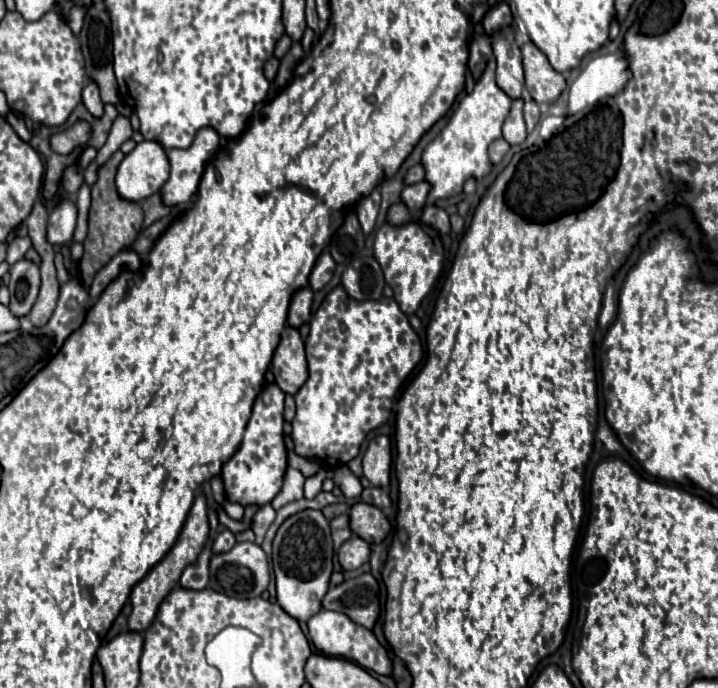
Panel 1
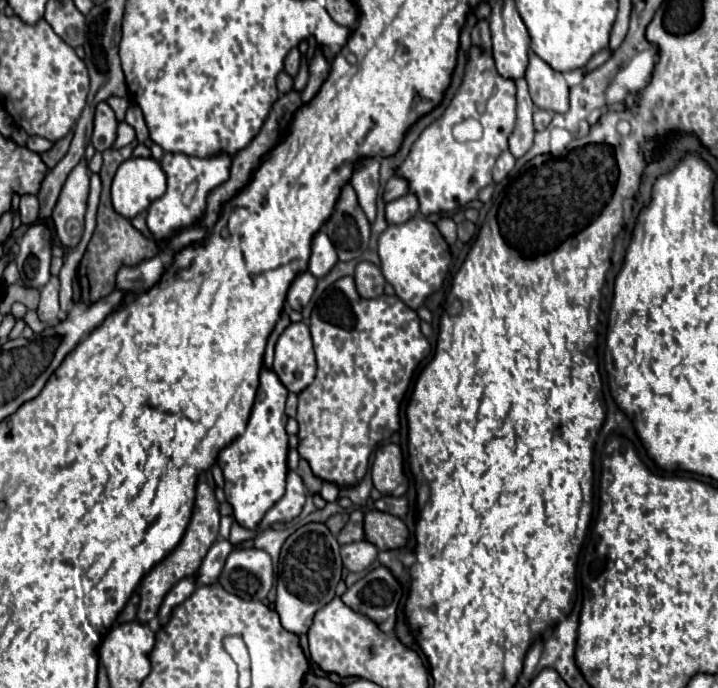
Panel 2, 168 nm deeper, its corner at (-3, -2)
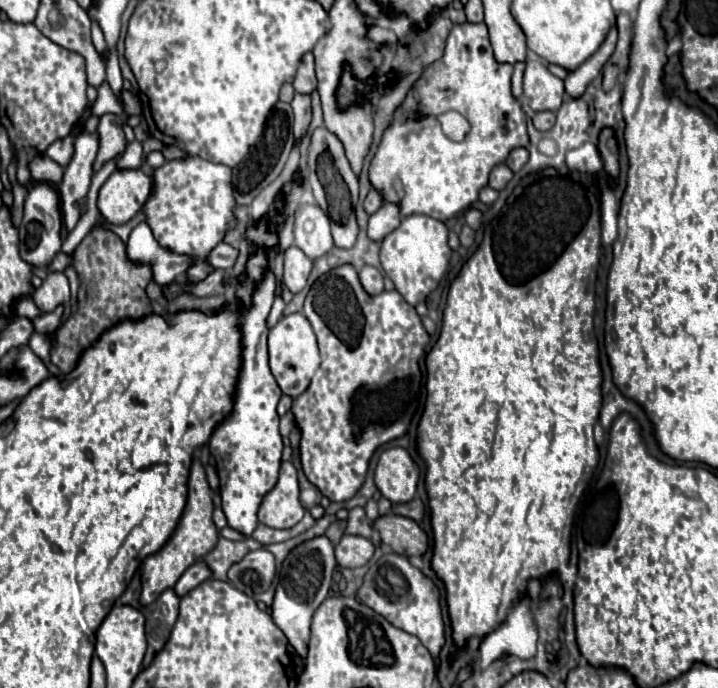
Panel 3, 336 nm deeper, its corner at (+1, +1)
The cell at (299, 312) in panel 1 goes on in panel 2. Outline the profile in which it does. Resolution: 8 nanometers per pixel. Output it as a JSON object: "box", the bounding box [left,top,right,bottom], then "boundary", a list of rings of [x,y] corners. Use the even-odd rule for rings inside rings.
{"box":[286,271,316,311],"boundary":[[[302,271],[302,273],[298,273],[296,279],[292,281],[292,285],[290,285],[290,289],[288,289],[286,303],[288,303],[292,309],[300,311],[300,309],[310,301],[314,289],[316,289],[316,277],[310,275],[310,271]]]}

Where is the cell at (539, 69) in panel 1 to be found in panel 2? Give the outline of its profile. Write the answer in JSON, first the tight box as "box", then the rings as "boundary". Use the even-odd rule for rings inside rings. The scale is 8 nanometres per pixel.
{"box":[526,53,569,113],"boundary":[[[530,53],[526,69],[530,97],[538,109],[552,113],[566,113],[569,109],[569,87],[562,73],[554,71],[536,53]]]}

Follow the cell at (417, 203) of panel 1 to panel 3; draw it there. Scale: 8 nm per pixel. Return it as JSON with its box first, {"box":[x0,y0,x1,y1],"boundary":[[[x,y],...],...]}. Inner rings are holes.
{"box":[368,202,402,242],"boundary":[[[384,202],[384,204],[380,206],[380,210],[370,216],[370,222],[368,222],[368,236],[370,236],[372,240],[380,242],[388,232],[392,232],[394,228],[398,228],[400,220],[402,220],[402,214],[400,214],[398,204]]]}

